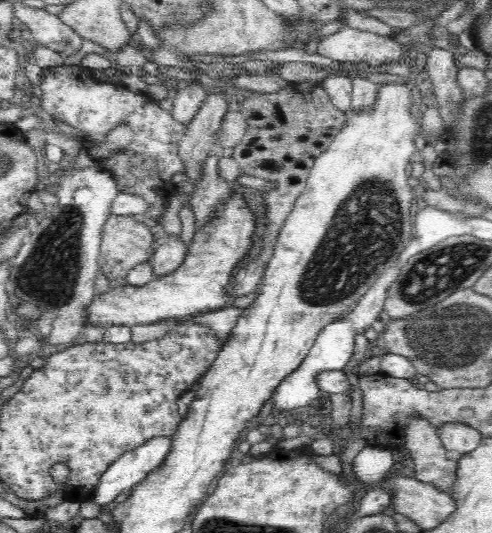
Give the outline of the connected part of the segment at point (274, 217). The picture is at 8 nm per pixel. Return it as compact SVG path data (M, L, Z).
M312 81L290 82L286 88L270 93L257 93L242 102L241 113L247 117L246 136L232 148L241 174L274 182L275 186L262 197L266 203L266 234L262 234L262 253L246 264L234 276L234 294L246 296L261 286L267 263L273 256L274 244L292 213L296 200L306 190L314 161L330 146L332 139L343 129L348 114L338 110L321 84Z

